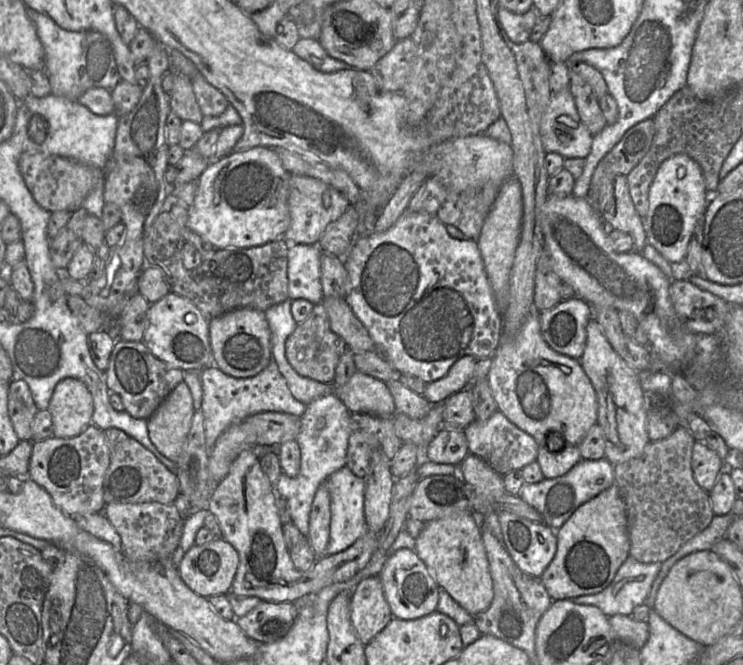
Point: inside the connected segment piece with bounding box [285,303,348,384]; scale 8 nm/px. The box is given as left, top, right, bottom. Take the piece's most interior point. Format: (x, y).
(313, 349)

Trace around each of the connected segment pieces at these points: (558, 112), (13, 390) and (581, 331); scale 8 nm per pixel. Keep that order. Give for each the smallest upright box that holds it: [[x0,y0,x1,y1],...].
[[539,88,593,159],[8,378,38,441],[539,298,594,360]]

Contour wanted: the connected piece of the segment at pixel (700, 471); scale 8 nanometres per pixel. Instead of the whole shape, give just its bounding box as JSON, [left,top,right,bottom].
[691,441,726,492]

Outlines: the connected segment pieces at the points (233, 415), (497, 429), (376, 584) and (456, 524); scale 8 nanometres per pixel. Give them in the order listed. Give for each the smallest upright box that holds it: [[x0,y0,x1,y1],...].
[[200,359,306,456],[465,411,539,475],[350,577,392,644],[414,510,494,617]]

